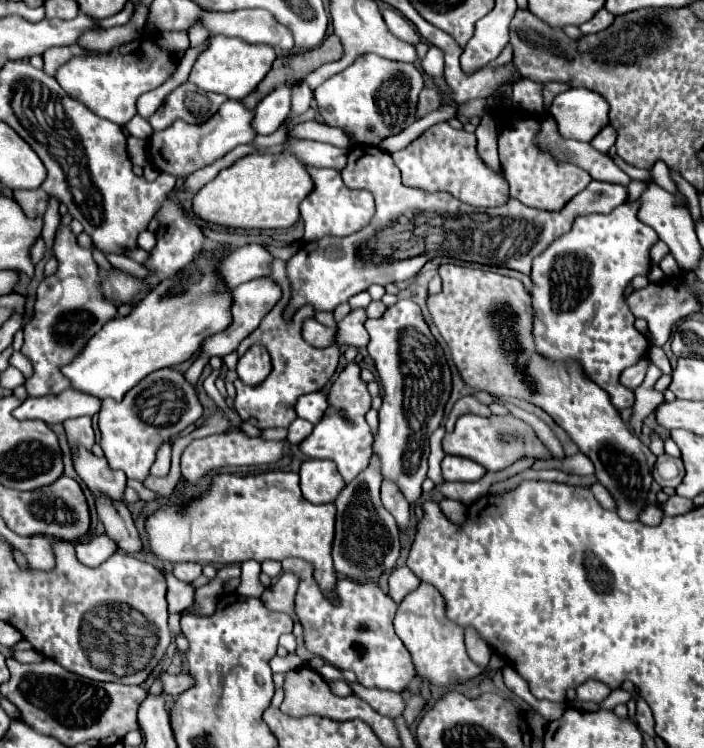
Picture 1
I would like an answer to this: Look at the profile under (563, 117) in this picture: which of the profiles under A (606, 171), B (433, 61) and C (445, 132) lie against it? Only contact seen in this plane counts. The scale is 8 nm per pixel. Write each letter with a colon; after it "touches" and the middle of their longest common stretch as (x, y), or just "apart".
A: touches (562, 135)
B: apart
C: apart

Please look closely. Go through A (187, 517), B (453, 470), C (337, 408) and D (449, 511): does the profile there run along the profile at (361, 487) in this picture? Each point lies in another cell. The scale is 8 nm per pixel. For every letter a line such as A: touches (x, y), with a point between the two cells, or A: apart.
A: touches (333, 540)
B: apart
C: touches (360, 472)
D: apart

